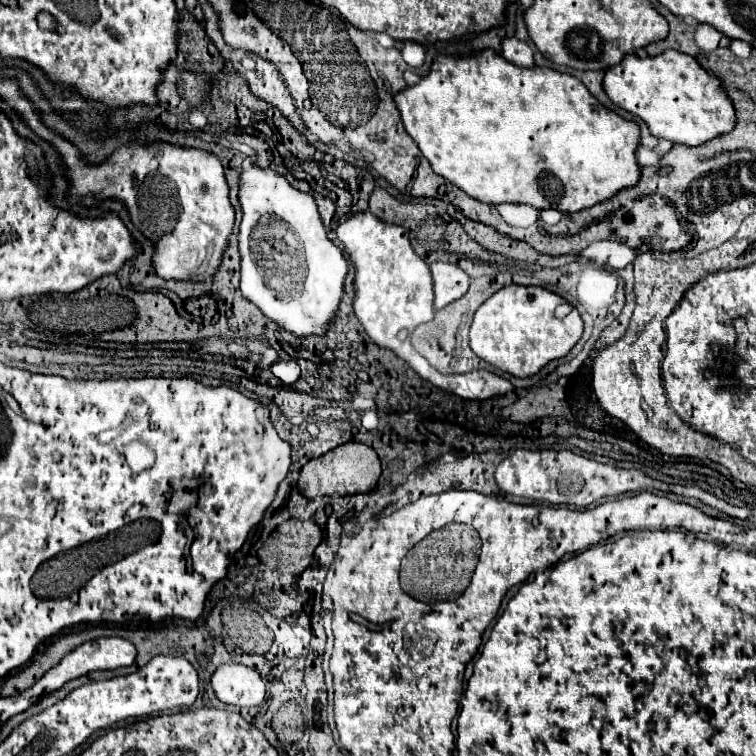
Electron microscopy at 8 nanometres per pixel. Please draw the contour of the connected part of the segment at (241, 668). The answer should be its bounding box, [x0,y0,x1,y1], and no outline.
[212,662,266,708]

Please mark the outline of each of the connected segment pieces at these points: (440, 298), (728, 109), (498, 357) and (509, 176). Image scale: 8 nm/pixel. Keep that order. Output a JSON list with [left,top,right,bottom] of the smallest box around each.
[[430,262,470,310],[604,50,736,146],[470,286,584,378],[396,50,640,214]]

